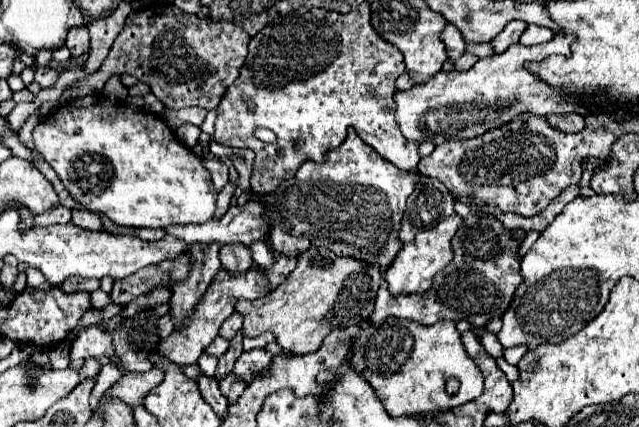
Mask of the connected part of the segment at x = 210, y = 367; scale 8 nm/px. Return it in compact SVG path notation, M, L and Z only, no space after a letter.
M203 353L199 357L197 364L205 375L208 377L213 377L213 373L215 373L217 367L217 357L205 355L205 353Z

